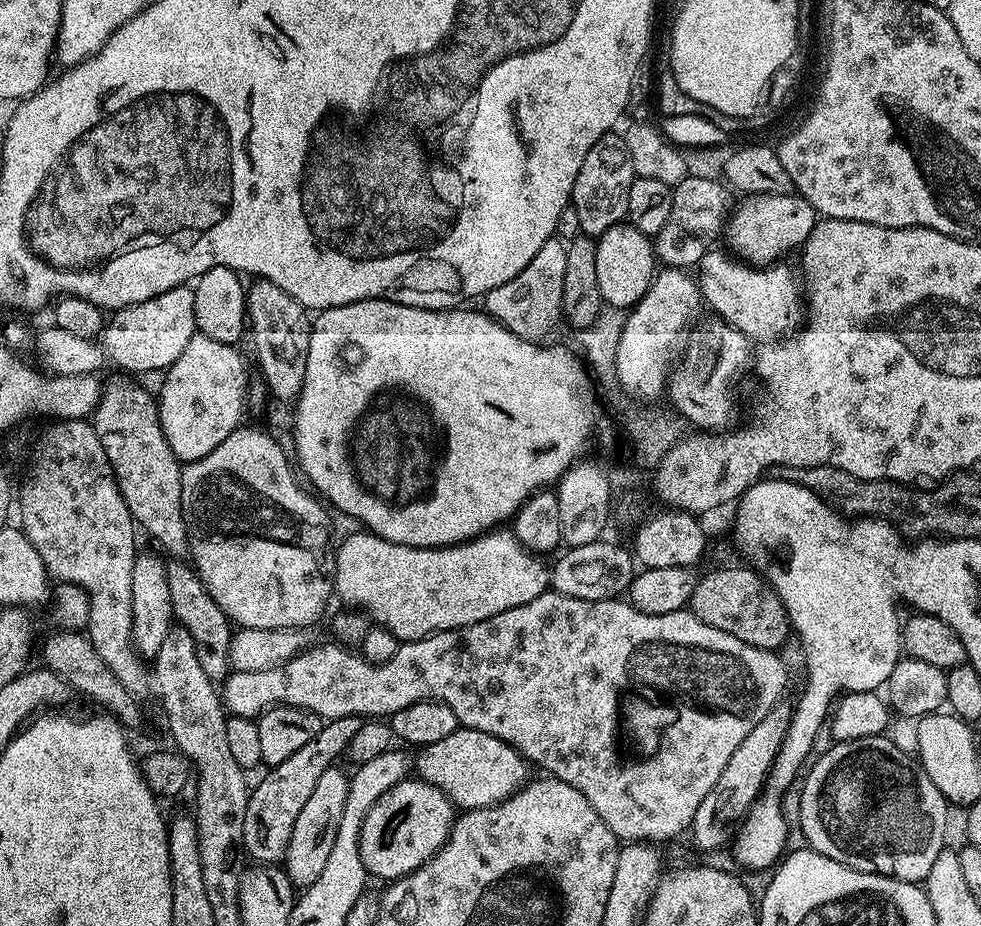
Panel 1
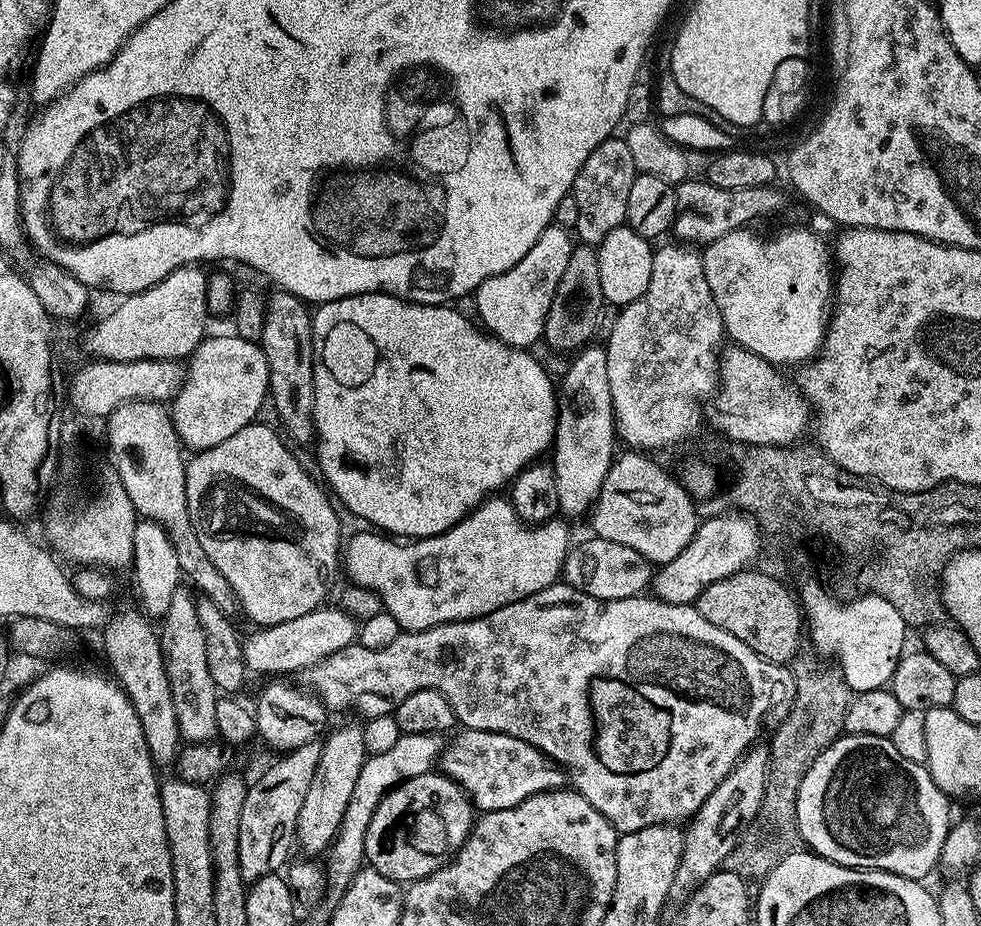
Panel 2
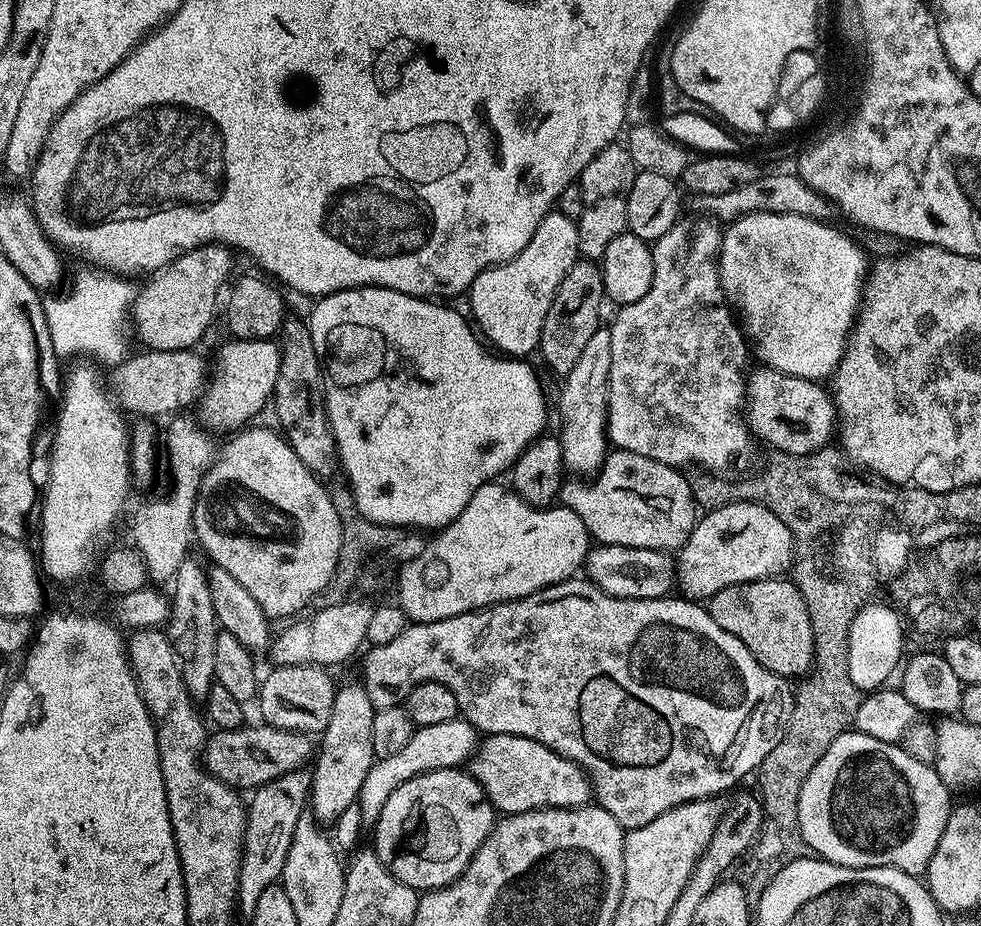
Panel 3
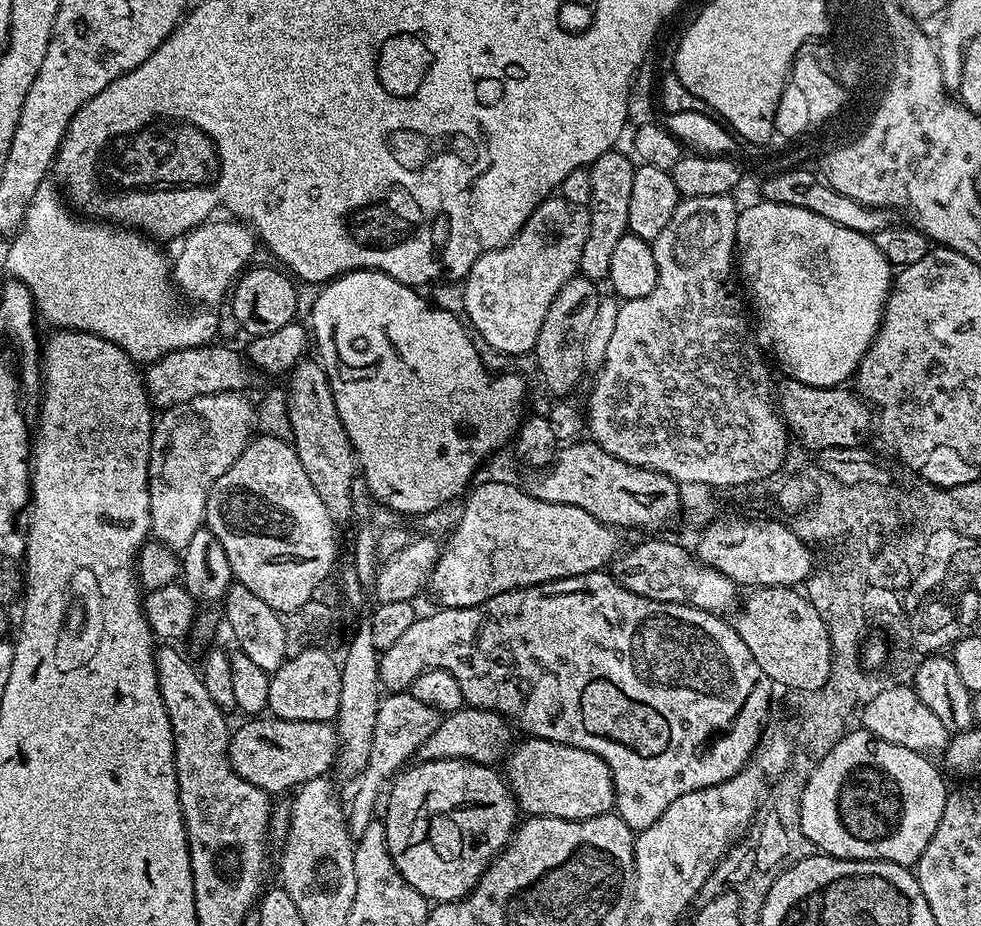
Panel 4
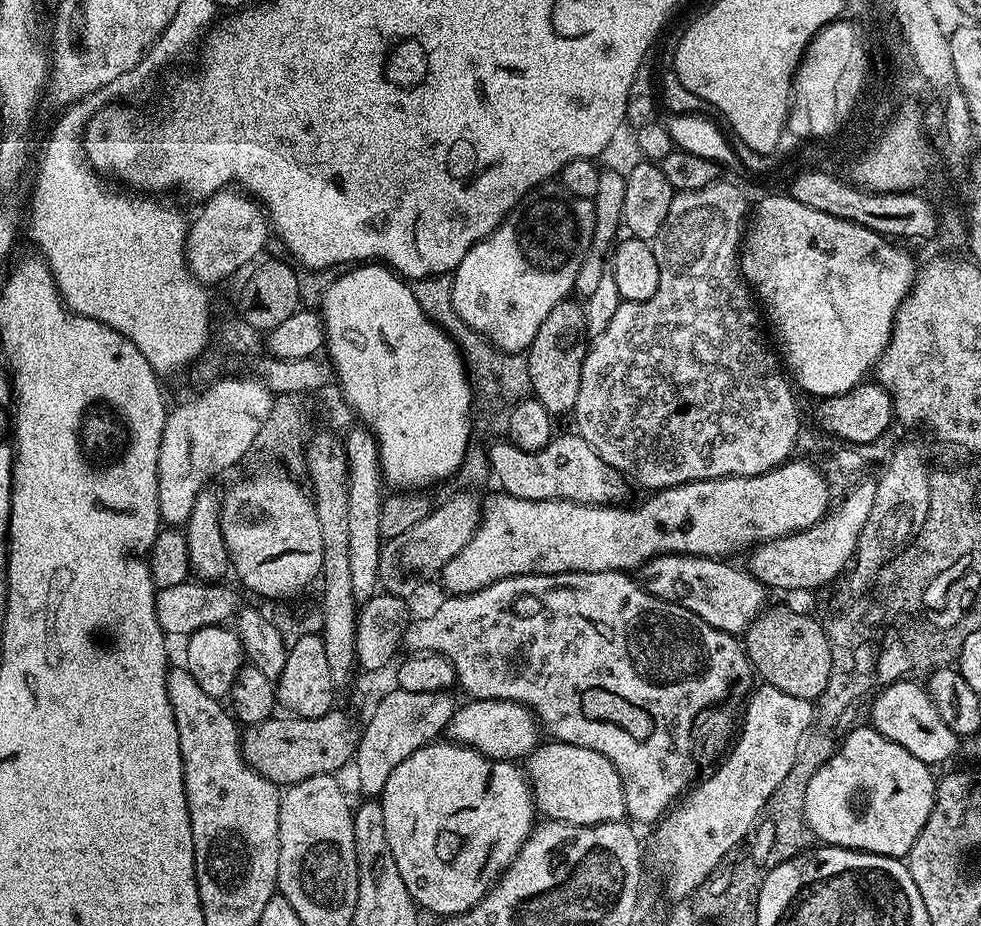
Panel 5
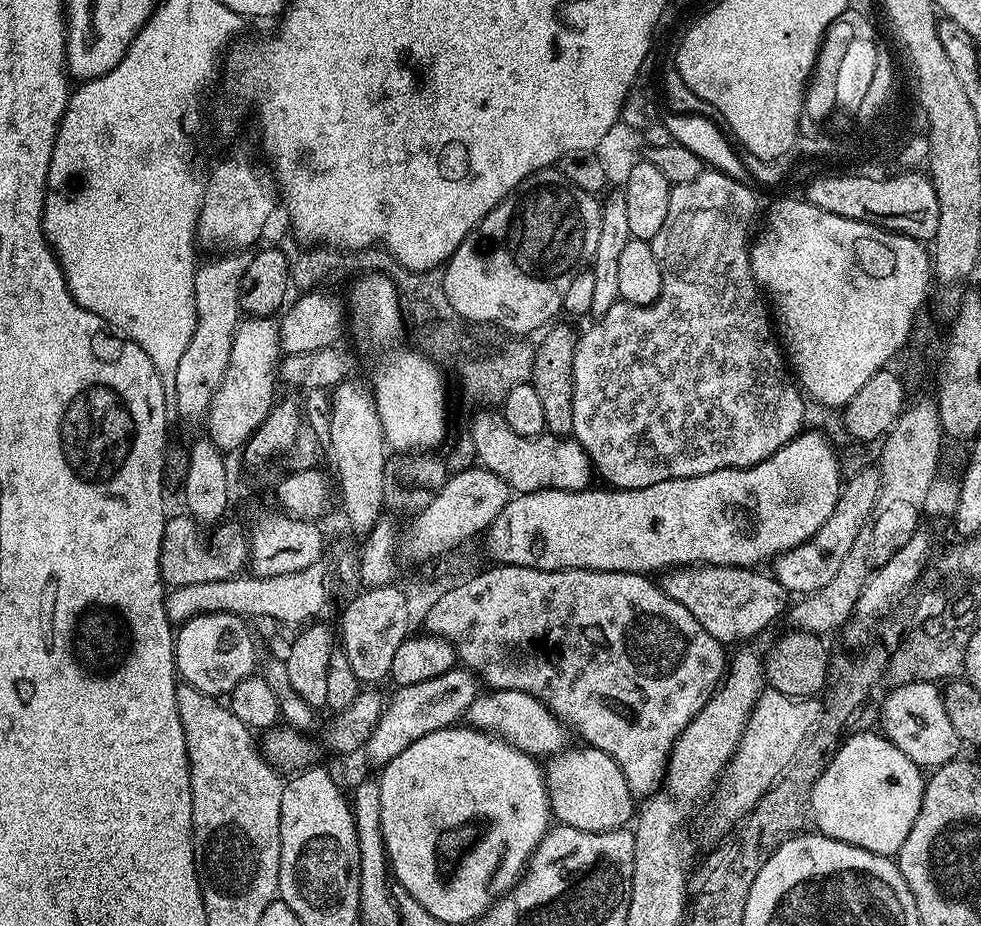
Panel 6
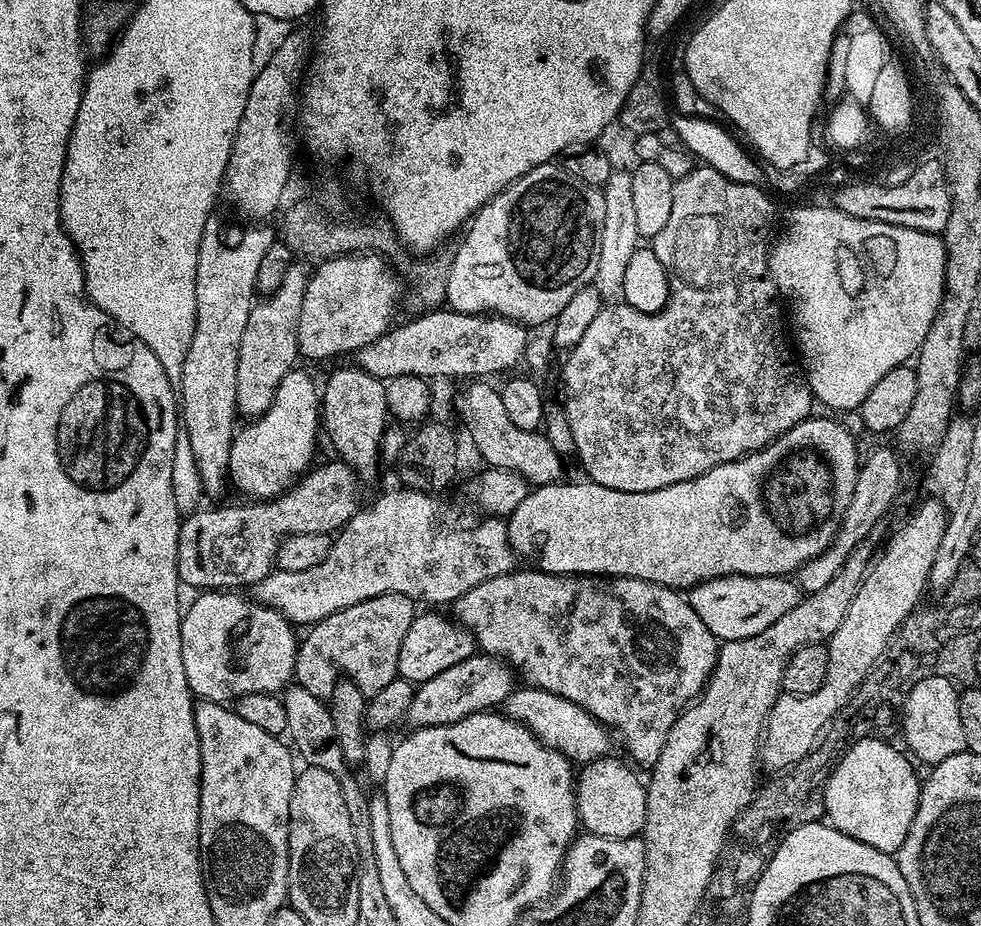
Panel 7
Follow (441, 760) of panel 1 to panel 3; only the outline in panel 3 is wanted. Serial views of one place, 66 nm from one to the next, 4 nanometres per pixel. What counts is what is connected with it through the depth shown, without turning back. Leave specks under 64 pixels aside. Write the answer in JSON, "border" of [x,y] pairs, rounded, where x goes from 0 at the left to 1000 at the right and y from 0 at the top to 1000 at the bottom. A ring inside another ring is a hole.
{"border":[[[524,793],[494,794],[479,822],[481,838],[497,859],[507,878],[523,881],[549,873],[593,873],[604,863],[599,835],[573,814]]]}

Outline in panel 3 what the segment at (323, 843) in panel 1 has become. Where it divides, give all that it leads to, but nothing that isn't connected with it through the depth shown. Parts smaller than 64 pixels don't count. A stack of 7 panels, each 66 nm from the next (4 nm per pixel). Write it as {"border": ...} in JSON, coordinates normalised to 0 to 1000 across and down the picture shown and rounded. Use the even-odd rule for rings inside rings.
{"border":[[[357,737],[349,742],[346,743],[346,745],[343,745],[340,748],[340,756],[339,756],[339,765],[337,767],[337,773],[336,778],[331,785],[331,787],[328,789],[326,798],[328,798],[327,803],[324,803],[324,811],[320,821],[320,824],[322,823],[322,827],[318,829],[318,847],[317,847],[317,853],[315,855],[315,871],[317,875],[317,878],[320,880],[320,882],[323,884],[323,887],[326,887],[327,889],[334,890],[339,889],[345,882],[348,881],[349,878],[352,877],[353,874],[358,873],[362,869],[362,865],[364,862],[365,856],[367,856],[367,853],[369,851],[369,846],[373,842],[373,836],[376,835],[377,830],[380,828],[383,822],[383,817],[380,812],[380,801],[379,801],[379,784],[380,784],[380,778],[381,778],[381,771],[383,766],[380,762],[380,759],[377,758],[376,751],[373,749],[372,743],[370,738],[364,737]]]}

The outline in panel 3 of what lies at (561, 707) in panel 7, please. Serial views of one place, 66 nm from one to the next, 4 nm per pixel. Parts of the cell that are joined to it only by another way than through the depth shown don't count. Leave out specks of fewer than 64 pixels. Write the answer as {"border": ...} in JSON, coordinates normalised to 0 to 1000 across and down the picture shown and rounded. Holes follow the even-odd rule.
{"border":[[[466,775],[459,780],[442,780],[442,784],[425,785],[412,807],[396,817],[384,820],[373,836],[361,869],[367,877],[368,891],[382,891],[389,879],[389,870],[393,870],[393,862],[398,862],[398,857],[402,857],[410,844],[418,844],[418,840],[429,838],[432,834],[470,828],[480,822],[486,807],[487,789],[478,778]]]}

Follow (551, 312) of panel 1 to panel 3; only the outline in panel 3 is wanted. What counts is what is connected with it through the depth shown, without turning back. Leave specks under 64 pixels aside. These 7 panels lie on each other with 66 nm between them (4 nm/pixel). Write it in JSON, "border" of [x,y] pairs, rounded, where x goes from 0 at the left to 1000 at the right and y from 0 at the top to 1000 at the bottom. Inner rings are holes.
{"border":[[[564,227],[552,235],[548,248],[544,248],[540,261],[536,261],[527,276],[514,285],[504,285],[491,292],[479,312],[480,344],[495,367],[497,362],[496,370],[523,387],[541,386],[541,380],[549,377],[554,348],[565,326],[570,306],[590,280],[587,239]]]}

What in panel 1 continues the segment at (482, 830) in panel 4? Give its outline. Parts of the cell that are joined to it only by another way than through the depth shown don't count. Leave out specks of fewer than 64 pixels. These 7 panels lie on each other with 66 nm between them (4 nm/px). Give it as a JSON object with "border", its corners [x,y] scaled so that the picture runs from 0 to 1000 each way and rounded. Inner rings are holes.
{"border":[[[417,840],[393,853],[367,893],[367,925],[376,947],[399,952],[426,940],[457,908],[466,880],[460,862],[433,842]]]}

